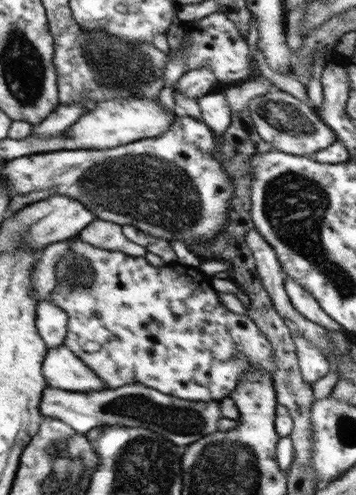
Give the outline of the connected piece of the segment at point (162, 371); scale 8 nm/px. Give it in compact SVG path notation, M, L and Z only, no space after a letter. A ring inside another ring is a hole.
M81 239L73 241L68 248L75 254L81 254L81 256L85 257L87 264L93 268L93 282L89 286L79 286L79 284L76 286L75 282L57 283L52 290L50 301L68 314L67 336L64 346L69 348L69 351L75 357L81 359L104 382L107 389L117 389L127 386L129 383L139 383L182 400L221 402L221 398L229 396L229 394L232 394L231 390L239 386L240 378L245 376L247 372L257 370L257 372L263 372L263 374L269 374L272 378L274 377L274 373L277 372L277 365L275 365L273 347L271 347L269 340L265 339L261 329L253 323L249 316L241 316L240 313L233 312L224 305L220 296L217 296L217 292L209 286L211 277L207 276L200 268L191 268L191 266L183 266L182 264L174 264L173 266L165 264L162 267L155 268L145 258L135 258L135 262L133 262L133 256L129 256L124 252L97 248L87 244L87 242L83 242Z

